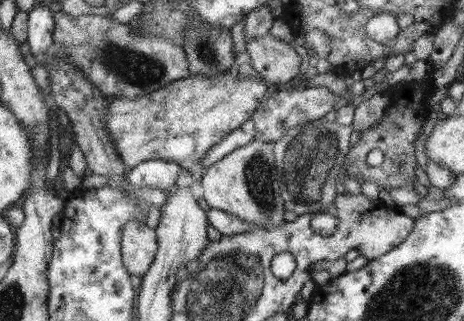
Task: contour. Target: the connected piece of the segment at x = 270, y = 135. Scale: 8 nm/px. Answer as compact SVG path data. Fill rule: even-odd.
M325 86L301 87L301 89L293 87L289 90L278 90L271 94L270 99L266 100L266 105L261 100L259 107L251 117L251 121L253 121L254 128L258 133L258 139L273 145L291 127L325 118L325 115L333 111L336 101L335 93Z

